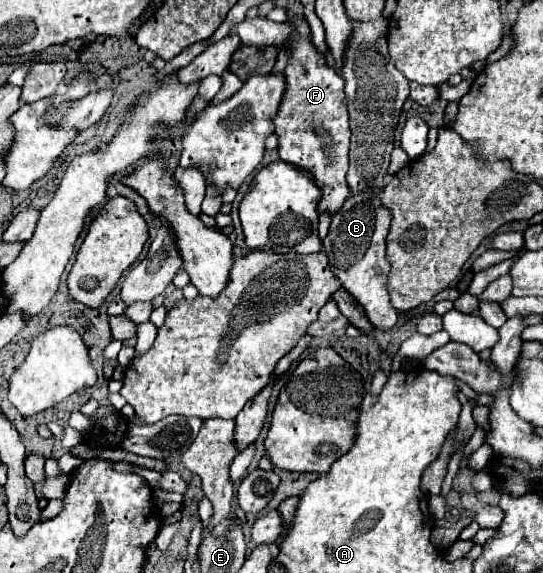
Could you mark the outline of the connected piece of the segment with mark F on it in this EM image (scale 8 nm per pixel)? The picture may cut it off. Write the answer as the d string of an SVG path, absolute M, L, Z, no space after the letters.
M292 18L290 26L292 26L290 36L284 42L284 48L288 50L288 64L284 68L286 90L278 114L274 116L278 154L280 160L312 174L316 186L320 186L322 190L322 198L318 202L318 214L322 212L336 214L342 208L344 200L350 196L346 184L350 128L348 128L344 80L336 74L334 68L326 64L326 58L316 50L306 20Z

